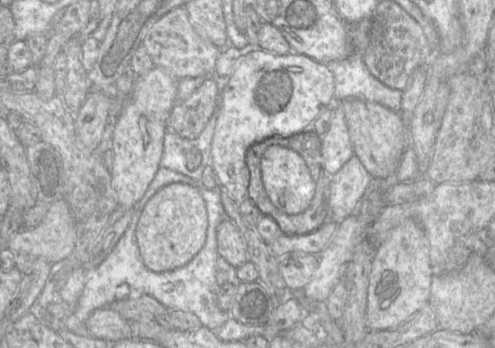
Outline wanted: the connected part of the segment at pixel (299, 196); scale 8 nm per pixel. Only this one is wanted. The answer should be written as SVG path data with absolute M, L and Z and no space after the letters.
M278 145L268 147L261 158L261 174L266 194L278 210L296 215L304 212L311 204L316 182L312 179L306 162L296 151Z

